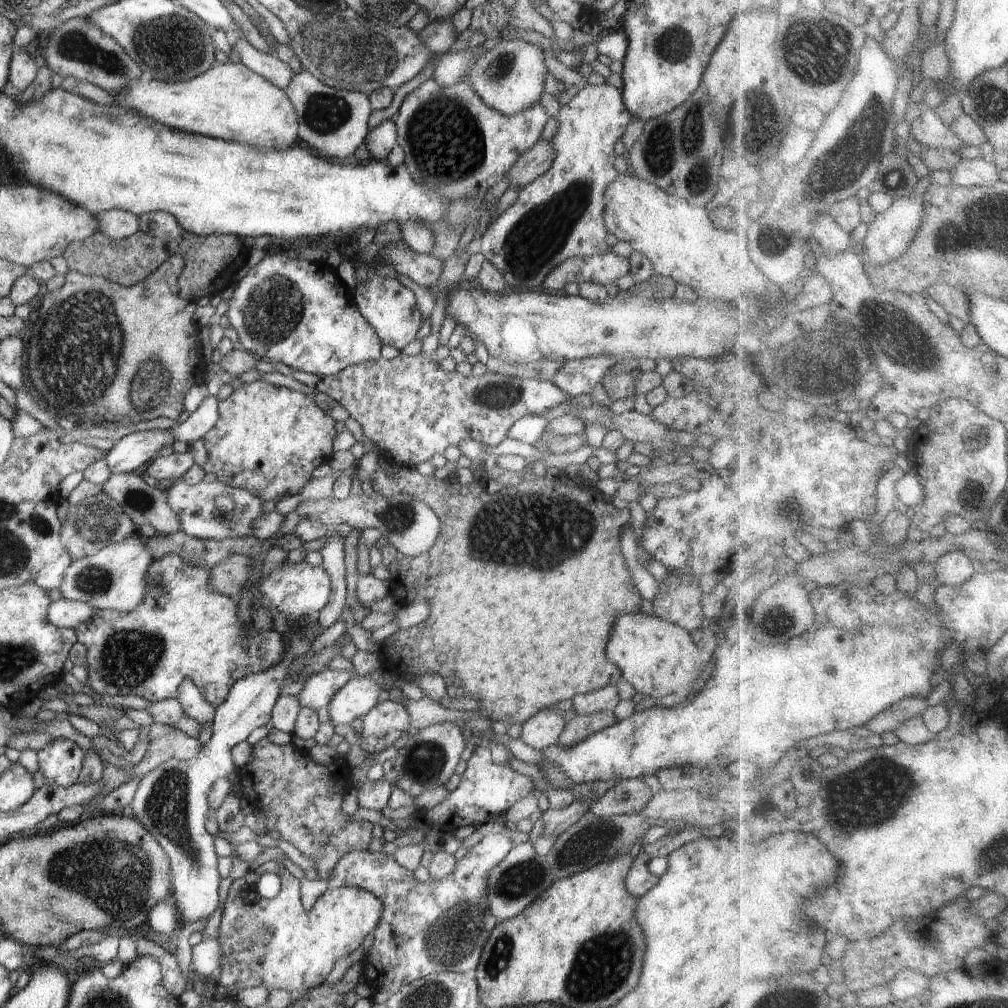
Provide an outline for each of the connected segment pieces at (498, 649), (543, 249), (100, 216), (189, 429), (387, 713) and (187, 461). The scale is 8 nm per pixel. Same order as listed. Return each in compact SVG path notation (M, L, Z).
M400 465L394 468L395 476L388 476L382 467L379 467L371 476L371 484L374 491L382 496L389 497L394 494L409 494L412 498L424 502L432 508L432 512L440 520L440 530L436 542L426 552L416 556L403 555L398 552L390 540L382 534L375 544L382 552L382 564L389 571L389 592L402 605L411 604L418 600L426 600L430 604L429 617L421 623L398 629L395 633L381 642L382 666L386 672L395 676L408 673L416 674L440 674L446 683L447 696L450 698L462 698L476 696L480 704L478 711L493 721L502 720L505 725L523 725L529 718L532 718L542 708L550 707L573 699L577 694L586 694L598 688L604 688L608 684L616 684L620 680L618 666L608 660L606 646L608 636L612 634L612 624L616 622L616 616L628 612L639 612L642 595L634 586L632 576L626 567L626 560L622 555L620 547L620 534L626 524L630 524L630 511L628 509L614 508L612 503L603 499L603 494L592 485L576 482L571 479L574 471L566 472L556 480L547 480L545 477L535 478L534 482L522 482L503 486L501 491L494 494L486 490L486 480L477 477L470 484L460 484L456 478L448 477L438 480L434 477L426 477L414 467Z
M603 83L580 87L570 102L561 106L556 118L560 126L551 139L555 156L550 168L528 186L521 188L516 202L491 222L481 236L481 253L486 261L491 262L504 275L509 289L541 290L546 275L566 258L586 258L611 252L611 246L606 242L609 230L604 222L604 193L618 178L619 174L614 167L617 157L614 146L633 116L626 108L620 90Z
M107 210L96 214L98 228L96 233L106 234L110 240L122 240L140 228L140 218L124 210Z
M209 395L204 398L199 407L189 414L185 422L176 423L170 428L174 440L180 440L180 442L190 445L201 439L220 418L218 404L217 397Z
M390 698L372 707L362 718L358 731L362 749L378 754L392 746L400 736L411 729L411 718L404 705Z
M190 452L172 453L170 456L159 456L152 459L146 465L146 474L150 476L151 482L159 480L181 479L186 471L194 465Z

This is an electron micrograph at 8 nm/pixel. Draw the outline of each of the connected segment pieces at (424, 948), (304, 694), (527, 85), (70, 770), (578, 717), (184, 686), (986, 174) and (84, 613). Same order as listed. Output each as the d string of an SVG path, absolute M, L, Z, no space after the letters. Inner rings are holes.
M495 826L486 829L484 834L481 837L480 842L468 849L468 854L461 858L460 861L455 862L456 868L452 870L452 874L444 878L444 880L434 880L432 878L420 882L416 880L414 877L414 872L412 870L408 870L403 866L400 866L390 853L377 853L366 850L352 850L352 852L348 852L346 856L342 856L342 860L334 866L334 870L332 870L332 876L327 880L329 889L340 888L340 887L356 887L362 888L362 890L368 890L368 892L372 892L374 896L378 896L380 900L382 900L382 904L385 904L385 912L382 914L380 918L380 922L377 924L374 930L374 942L372 944L371 949L366 953L363 957L363 976L365 979L362 979L362 982L372 986L376 991L385 990L389 994L396 993L402 986L406 984L410 984L410 982L424 978L425 976L432 976L432 973L436 972L457 972L457 973L465 973L465 974L473 974L474 970L476 970L479 960L484 948L484 944L488 942L488 938L490 938L490 934L492 934L492 930L496 928L496 924L498 924L496 920L496 916L490 912L490 908L488 908L488 872L492 870L498 864L510 849L516 845L515 842L510 840L510 836L508 834L500 831L496 831Z
M330 666L307 679L304 688L296 698L298 698L301 708L311 708L312 710L326 708L334 693L350 679L352 676L348 672L342 672Z
M515 39L499 42L494 48L486 50L467 74L469 87L476 96L480 96L480 100L484 100L488 108L514 116L528 110L532 104L540 103L548 68L544 62L544 51L538 45Z
M56 737L37 752L38 771L42 772L46 785L70 788L79 782L80 771L84 764L85 750L82 750L73 740Z
M613 710L594 712L594 714L576 714L572 720L566 723L557 744L562 748L578 744L580 740L586 740L588 736L608 728L617 722Z
M186 679L178 686L176 698L180 700L188 716L197 720L202 727L211 726L215 717L215 706L204 700L204 696L200 694L192 680Z
M964 158L962 164L952 172L952 182L967 187L992 186L999 181L999 173L999 166L990 158L984 160Z
M61 598L48 606L46 618L56 628L72 627L74 629L76 624L82 624L82 622L90 620L96 610L97 608L92 608L90 604L85 602Z

